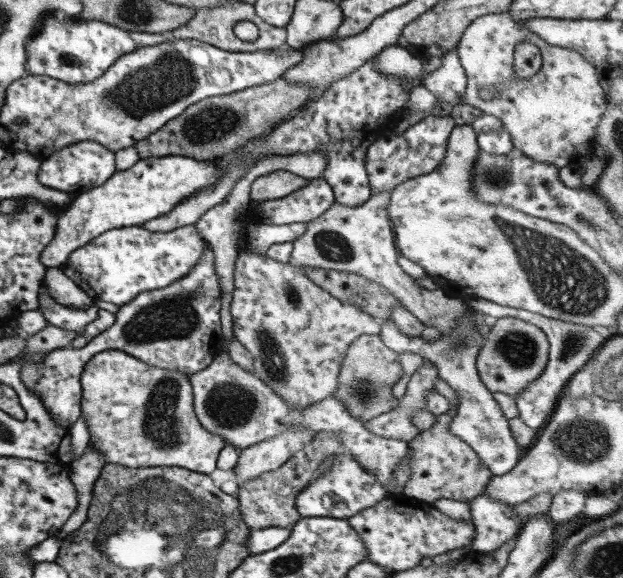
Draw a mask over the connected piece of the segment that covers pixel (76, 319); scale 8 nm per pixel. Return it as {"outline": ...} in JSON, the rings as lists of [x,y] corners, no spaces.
{"outline":[[[42,283],[41,287],[42,290],[39,291],[38,295],[38,307],[48,324],[74,331],[78,336],[82,336],[86,325],[98,317],[100,308],[98,308],[97,301],[92,303],[90,308],[74,310],[54,302],[50,298],[50,294],[44,291],[45,283]]]}

